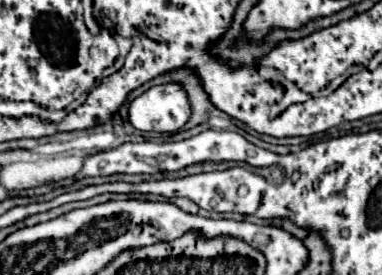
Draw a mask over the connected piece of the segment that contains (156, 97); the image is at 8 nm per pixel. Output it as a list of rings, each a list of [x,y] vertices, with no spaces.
[[[165,83],[129,105],[129,121],[141,131],[177,133],[189,121],[189,99],[181,83]]]

